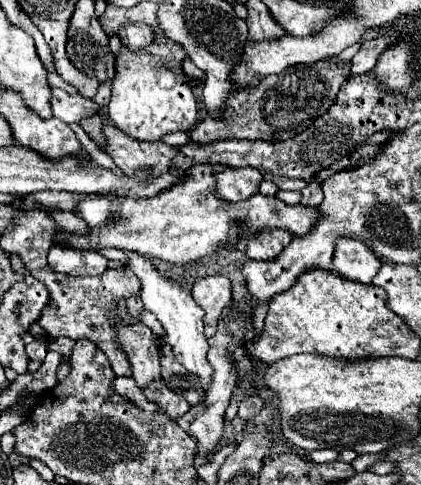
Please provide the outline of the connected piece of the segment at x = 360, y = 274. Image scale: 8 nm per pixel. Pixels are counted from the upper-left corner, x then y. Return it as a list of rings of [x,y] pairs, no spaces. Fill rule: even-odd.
[[[338,238],[332,264],[334,272],[362,284],[370,284],[382,266],[370,248],[354,238]]]

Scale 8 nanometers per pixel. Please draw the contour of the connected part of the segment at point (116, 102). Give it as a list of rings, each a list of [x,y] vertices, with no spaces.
[[[142,2],[134,8],[120,8],[106,4],[106,12],[100,16],[104,30],[118,34],[118,30],[128,22],[144,22],[154,30],[154,40],[148,48],[132,52],[126,46],[120,48],[116,56],[116,76],[112,80],[112,100],[108,104],[108,118],[128,136],[136,140],[156,142],[162,136],[178,130],[192,130],[196,126],[196,98],[192,86],[182,70],[182,62],[188,56],[178,42],[170,42],[156,20],[158,4]]]

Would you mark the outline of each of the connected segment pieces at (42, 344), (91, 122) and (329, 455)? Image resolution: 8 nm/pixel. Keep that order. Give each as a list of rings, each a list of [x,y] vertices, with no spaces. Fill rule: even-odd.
[[[36,338],[34,342],[30,342],[26,346],[26,354],[30,356],[30,360],[44,360],[46,358],[46,340],[44,338]]]
[[[92,114],[92,118],[82,118],[80,126],[82,126],[82,130],[88,134],[88,138],[90,138],[98,148],[106,146],[106,136],[102,134],[104,120],[102,120],[100,114]]]
[[[314,450],[314,452],[308,454],[308,460],[318,462],[318,464],[322,464],[322,462],[332,462],[332,460],[336,460],[336,458],[338,458],[338,452],[336,452],[336,450]]]

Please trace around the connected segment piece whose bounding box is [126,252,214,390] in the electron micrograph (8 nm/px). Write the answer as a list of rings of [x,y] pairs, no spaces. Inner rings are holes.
[[[126,252],[128,256],[128,268],[140,278],[140,284],[142,284],[142,290],[140,290],[140,298],[144,302],[144,306],[156,314],[156,318],[160,320],[160,324],[164,326],[166,330],[166,342],[172,346],[174,354],[176,354],[176,360],[188,370],[192,372],[194,376],[198,376],[200,380],[200,388],[208,390],[210,382],[212,382],[212,366],[208,364],[206,360],[206,350],[208,350],[208,342],[206,342],[206,336],[204,336],[204,324],[202,324],[202,318],[204,318],[204,310],[196,304],[196,300],[192,298],[190,290],[182,288],[180,282],[172,280],[172,278],[166,278],[162,272],[156,270],[154,262],[138,252]]]

